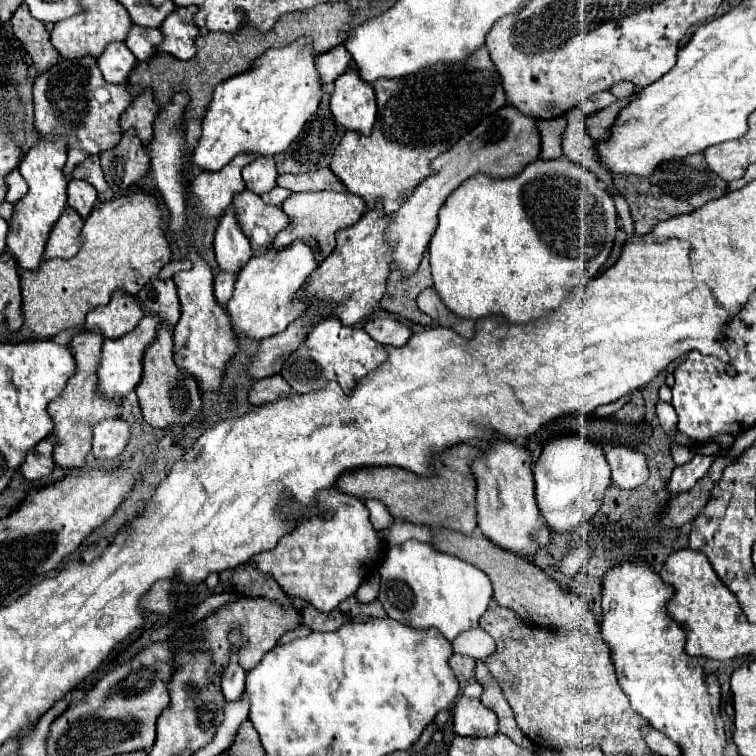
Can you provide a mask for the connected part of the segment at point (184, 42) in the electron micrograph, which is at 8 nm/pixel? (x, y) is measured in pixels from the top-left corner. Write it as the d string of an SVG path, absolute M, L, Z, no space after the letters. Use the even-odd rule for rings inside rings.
M178 7L174 13L170 13L160 31L164 33L164 41L158 47L158 51L170 53L174 57L194 57L196 55L196 45L194 39L198 37L200 29L194 25L194 15L196 7ZM192 17L192 25L190 25Z

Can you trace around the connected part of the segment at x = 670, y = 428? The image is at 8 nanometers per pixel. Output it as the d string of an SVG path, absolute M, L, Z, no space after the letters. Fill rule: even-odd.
M658 403L658 417L660 417L660 425L662 429L668 433L668 435L676 435L676 413L674 413L674 407L668 405L668 403Z

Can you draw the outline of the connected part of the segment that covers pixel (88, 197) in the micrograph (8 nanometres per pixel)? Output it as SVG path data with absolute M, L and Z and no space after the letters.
M78 179L68 181L68 207L78 211L84 219L96 207L96 201L98 201L96 189L90 183L78 181Z

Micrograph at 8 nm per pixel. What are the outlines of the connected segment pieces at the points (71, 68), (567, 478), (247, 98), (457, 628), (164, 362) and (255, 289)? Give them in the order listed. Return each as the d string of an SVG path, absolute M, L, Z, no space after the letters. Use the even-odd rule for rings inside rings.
M82 57L80 61L60 61L46 73L38 75L34 81L34 127L48 141L66 141L68 161L64 165L64 175L70 177L76 165L86 161L90 155L112 149L120 141L122 133L118 119L130 101L132 97L126 87L104 81L94 57ZM98 87L106 87L110 91L108 103L98 103L94 99L94 89Z
M560 435L546 443L536 465L536 503L550 529L566 533L580 523L592 519L604 499L610 481L610 465L604 455L604 445L592 443L582 435Z
M308 37L282 49L268 49L250 69L222 81L202 119L202 137L194 149L194 163L204 171L220 171L238 153L284 153L304 123L318 111L324 85L316 71L316 53Z
M416 539L386 551L380 577L382 585L378 599L388 617L414 629L436 627L448 641L462 631L478 627L478 619L492 601L492 583L484 571Z
M160 325L154 343L146 349L144 373L142 373L142 379L136 387L136 393L140 399L144 421L156 429L188 425L200 413L202 397L200 397L198 383L190 375L180 373L180 369L176 367L172 333L164 325Z
M296 241L284 249L272 249L254 255L248 265L238 273L234 293L226 305L232 323L250 339L266 339L282 333L290 321L300 317L306 309L306 301L298 295L298 289L306 277L318 267L314 251L304 241Z

